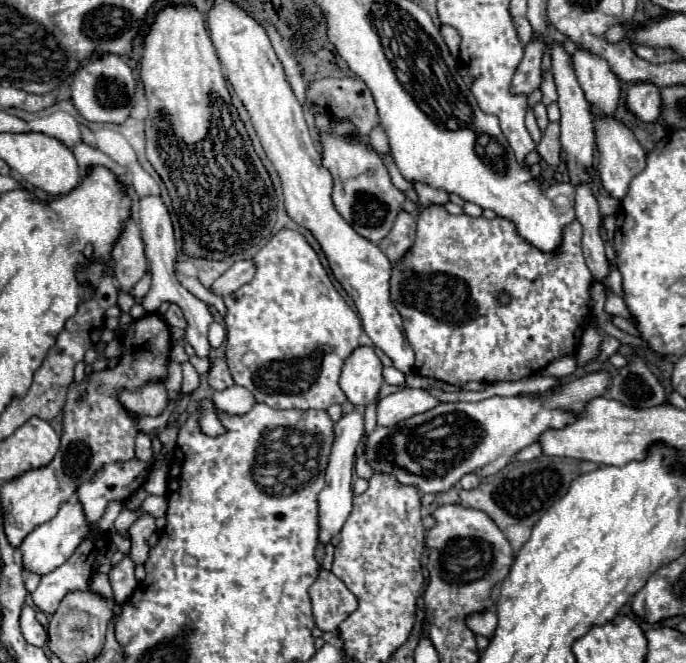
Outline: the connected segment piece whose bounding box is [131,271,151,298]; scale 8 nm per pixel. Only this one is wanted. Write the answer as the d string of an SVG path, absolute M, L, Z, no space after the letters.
M148 271L145 276L133 287L131 294L135 298L143 298L151 286L151 272Z

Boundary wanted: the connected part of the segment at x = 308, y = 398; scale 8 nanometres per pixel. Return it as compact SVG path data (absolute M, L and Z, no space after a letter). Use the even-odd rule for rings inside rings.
M279 231L253 257L253 263L253 279L225 299L227 365L235 383L249 389L255 401L273 409L327 409L333 403L343 403L345 393L339 387L341 367L355 347L363 346L360 336L364 330L357 313L335 291L317 253L297 231ZM245 353L253 353L257 365L241 365Z

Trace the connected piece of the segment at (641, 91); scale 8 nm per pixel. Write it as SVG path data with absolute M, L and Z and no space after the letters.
M631 85L627 89L627 109L639 117L643 123L653 123L659 119L659 87L655 85Z

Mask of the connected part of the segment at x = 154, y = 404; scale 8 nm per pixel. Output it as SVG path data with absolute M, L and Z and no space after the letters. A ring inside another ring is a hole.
M162 382L147 384L136 392L121 389L117 399L125 409L151 417L159 415L167 407L167 391Z

